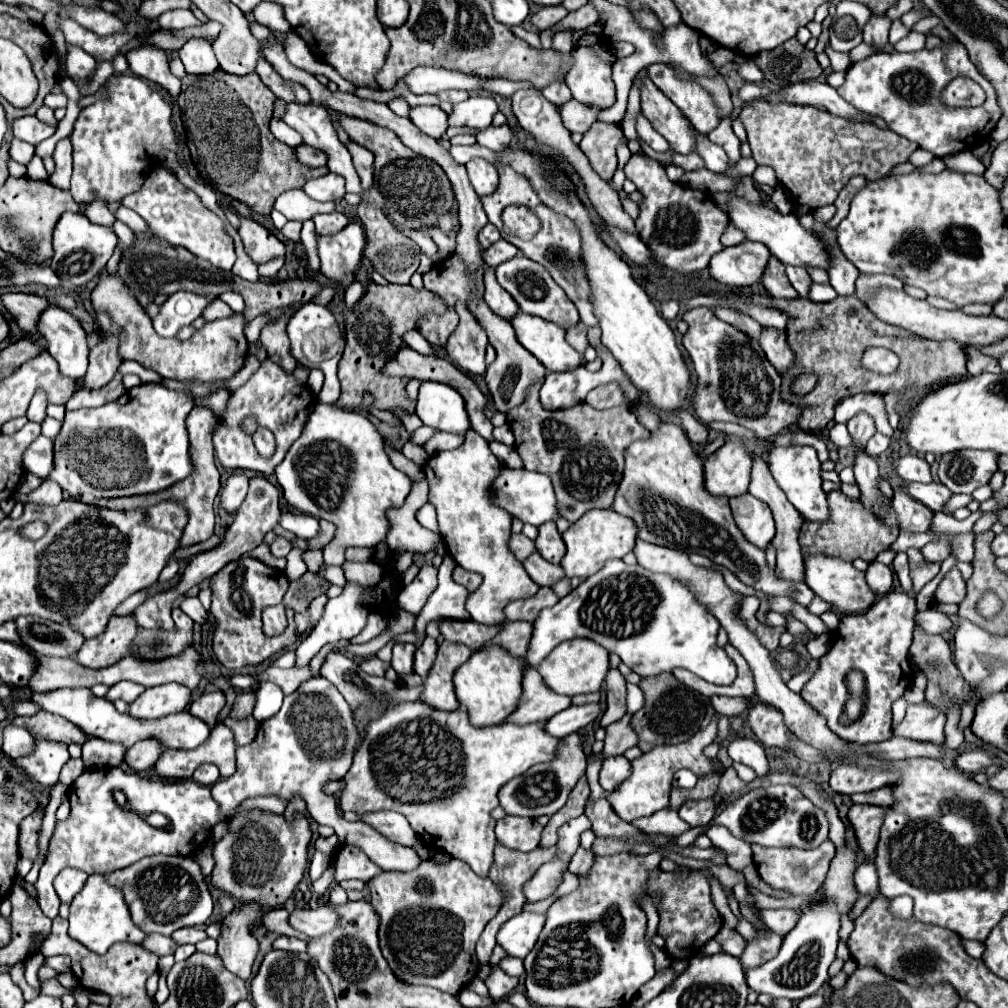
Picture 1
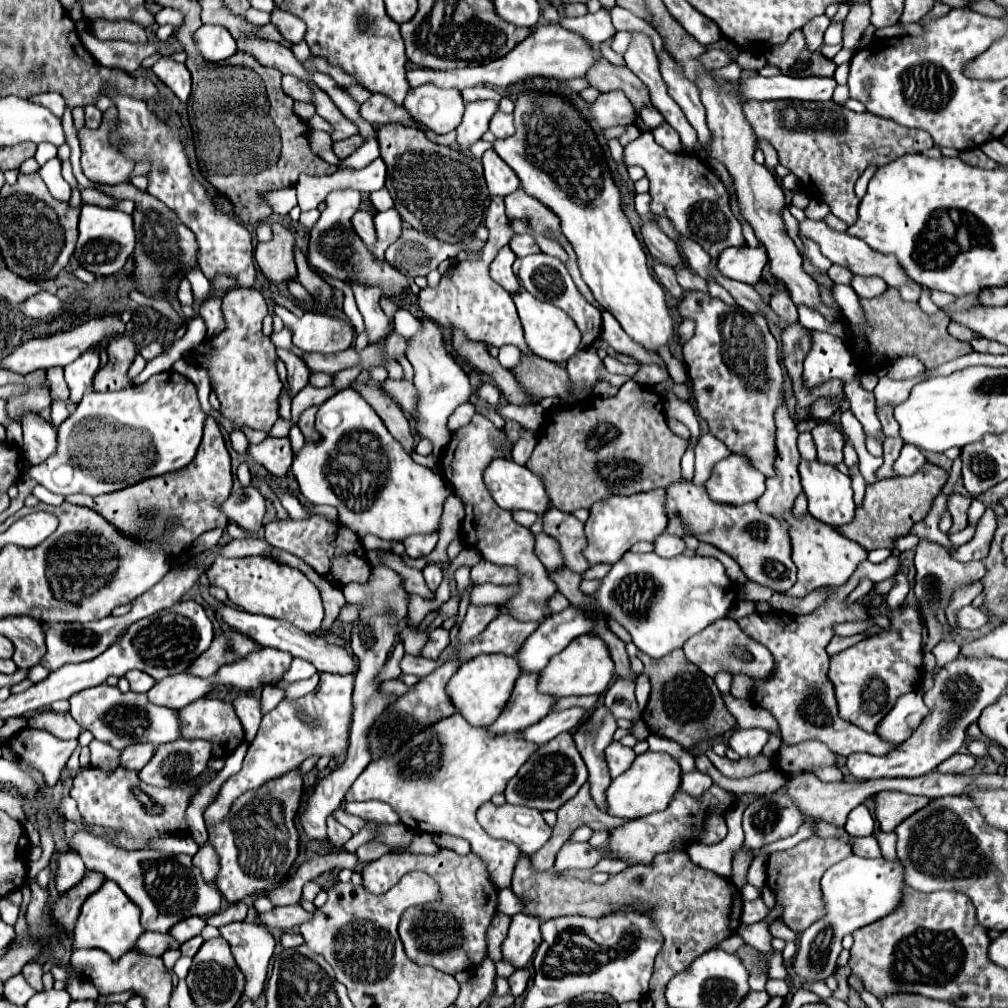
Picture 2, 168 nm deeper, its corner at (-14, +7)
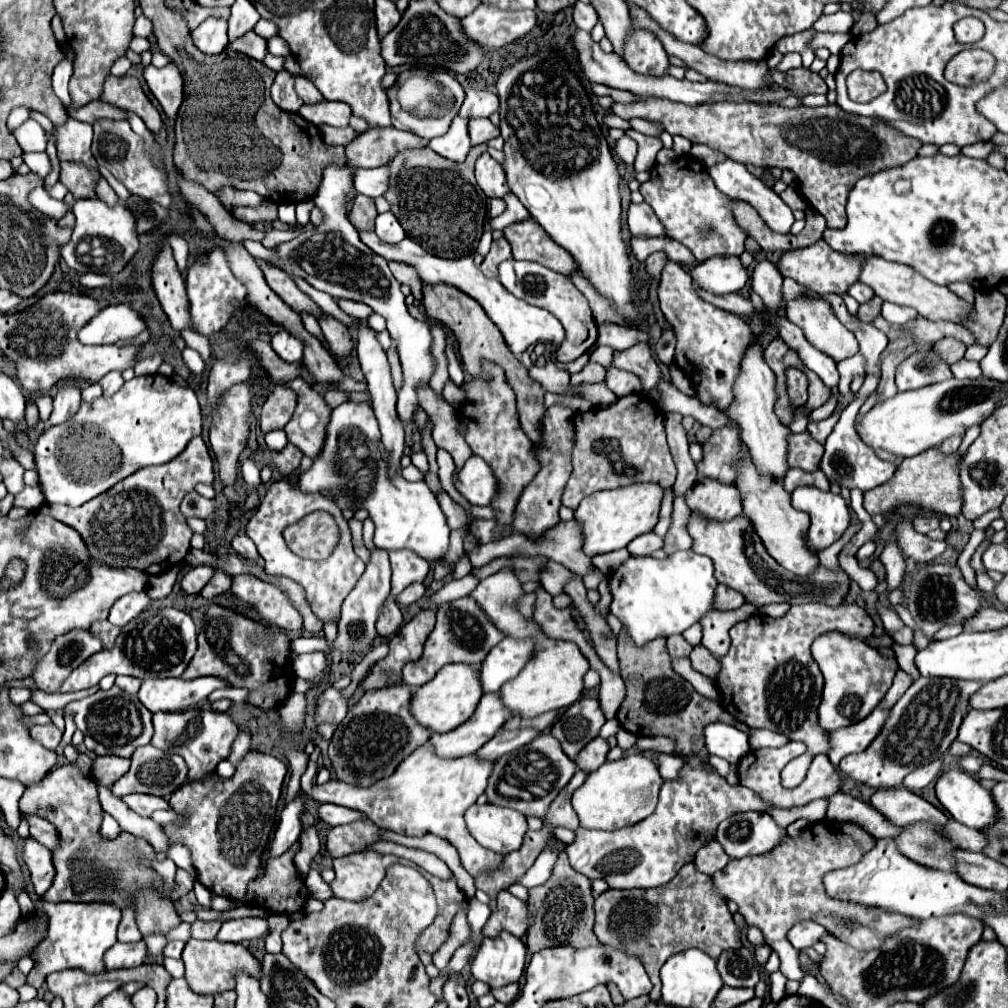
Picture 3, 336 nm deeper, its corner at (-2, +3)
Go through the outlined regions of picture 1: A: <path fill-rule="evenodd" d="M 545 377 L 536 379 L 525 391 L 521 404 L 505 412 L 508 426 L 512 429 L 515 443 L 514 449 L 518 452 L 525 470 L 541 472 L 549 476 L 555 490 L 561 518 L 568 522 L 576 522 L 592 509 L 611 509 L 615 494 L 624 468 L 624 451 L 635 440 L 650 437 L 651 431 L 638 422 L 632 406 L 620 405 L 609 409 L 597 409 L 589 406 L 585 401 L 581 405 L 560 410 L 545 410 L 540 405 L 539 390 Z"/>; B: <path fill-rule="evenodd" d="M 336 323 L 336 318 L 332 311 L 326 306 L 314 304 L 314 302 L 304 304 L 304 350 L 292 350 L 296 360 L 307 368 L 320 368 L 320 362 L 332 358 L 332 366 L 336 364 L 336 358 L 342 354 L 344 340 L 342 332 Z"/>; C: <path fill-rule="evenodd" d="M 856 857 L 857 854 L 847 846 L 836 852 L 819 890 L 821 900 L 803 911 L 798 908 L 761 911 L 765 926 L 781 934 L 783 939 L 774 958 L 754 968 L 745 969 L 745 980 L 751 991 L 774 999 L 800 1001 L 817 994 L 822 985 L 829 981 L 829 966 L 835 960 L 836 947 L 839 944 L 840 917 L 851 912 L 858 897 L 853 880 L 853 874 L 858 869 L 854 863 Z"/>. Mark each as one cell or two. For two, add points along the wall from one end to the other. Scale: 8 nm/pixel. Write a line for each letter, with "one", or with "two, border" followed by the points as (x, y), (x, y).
A: one
B: one
C: two, border (803, 911), (793, 928), (783, 937)

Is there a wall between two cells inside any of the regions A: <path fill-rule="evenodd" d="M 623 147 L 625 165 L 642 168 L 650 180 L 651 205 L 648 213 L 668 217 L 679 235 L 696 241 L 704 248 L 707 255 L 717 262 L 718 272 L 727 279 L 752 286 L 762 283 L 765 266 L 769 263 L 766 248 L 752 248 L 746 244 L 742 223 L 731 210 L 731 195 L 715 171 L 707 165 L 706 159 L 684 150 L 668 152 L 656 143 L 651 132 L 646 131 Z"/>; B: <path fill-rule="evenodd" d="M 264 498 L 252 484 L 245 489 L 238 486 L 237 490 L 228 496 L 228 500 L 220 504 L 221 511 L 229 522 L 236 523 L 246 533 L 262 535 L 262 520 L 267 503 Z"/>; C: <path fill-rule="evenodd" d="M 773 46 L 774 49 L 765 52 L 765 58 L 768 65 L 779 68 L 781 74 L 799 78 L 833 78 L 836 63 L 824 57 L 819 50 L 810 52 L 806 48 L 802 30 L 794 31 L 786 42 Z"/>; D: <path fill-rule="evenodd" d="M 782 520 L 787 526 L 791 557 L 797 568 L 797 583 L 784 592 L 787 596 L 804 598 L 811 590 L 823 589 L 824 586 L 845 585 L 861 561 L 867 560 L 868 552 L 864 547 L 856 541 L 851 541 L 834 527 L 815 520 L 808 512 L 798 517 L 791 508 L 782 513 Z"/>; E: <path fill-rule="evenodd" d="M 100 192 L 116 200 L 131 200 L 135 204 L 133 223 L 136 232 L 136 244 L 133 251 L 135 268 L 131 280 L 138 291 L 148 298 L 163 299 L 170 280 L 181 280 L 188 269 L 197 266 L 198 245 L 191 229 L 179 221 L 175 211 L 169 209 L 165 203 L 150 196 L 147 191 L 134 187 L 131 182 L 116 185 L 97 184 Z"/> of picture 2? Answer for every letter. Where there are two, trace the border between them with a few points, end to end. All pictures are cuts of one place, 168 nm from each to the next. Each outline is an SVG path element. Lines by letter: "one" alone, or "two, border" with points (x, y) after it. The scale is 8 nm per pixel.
A: two, border (746, 245), (727, 247), (717, 257), (717, 260)
B: one
C: one
D: one
E: one

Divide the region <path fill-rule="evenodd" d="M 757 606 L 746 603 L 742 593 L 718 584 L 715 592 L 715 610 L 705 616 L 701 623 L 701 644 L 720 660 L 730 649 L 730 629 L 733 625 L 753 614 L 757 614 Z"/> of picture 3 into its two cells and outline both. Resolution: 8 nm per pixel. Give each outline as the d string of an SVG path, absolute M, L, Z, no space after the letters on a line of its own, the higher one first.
M718 584L715 592L715 610L732 611L740 608L745 603L742 593L734 591L734 589L730 589L730 587L724 584Z
M745 603L738 609L732 611L713 610L705 616L701 623L702 640L701 644L712 653L713 657L720 660L730 649L730 629L733 625L744 619L748 619L753 614L757 614L757 606Z

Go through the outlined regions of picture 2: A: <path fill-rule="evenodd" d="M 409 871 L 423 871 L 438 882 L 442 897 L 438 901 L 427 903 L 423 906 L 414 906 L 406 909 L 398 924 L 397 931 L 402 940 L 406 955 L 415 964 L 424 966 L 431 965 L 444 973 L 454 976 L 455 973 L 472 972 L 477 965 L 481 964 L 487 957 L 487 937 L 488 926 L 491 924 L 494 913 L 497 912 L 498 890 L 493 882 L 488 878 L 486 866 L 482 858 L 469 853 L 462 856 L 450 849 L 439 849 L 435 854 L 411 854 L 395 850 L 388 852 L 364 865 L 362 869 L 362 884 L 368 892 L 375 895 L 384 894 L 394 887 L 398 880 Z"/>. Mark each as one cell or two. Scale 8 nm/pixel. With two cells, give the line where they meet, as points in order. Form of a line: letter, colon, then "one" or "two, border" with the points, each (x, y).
A: one

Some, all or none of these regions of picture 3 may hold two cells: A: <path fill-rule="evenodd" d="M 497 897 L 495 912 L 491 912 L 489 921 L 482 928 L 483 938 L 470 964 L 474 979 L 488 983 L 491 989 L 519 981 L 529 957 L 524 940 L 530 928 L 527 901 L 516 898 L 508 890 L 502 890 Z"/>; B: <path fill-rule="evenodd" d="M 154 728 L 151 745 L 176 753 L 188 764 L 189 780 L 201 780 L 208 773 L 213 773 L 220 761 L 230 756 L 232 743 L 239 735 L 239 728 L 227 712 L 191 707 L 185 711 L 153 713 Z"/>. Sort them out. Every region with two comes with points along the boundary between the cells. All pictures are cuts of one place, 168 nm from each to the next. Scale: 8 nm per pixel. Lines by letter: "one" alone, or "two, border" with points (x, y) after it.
A: two, border (483, 936), (493, 936), (500, 930), (505, 929), (523, 939)
B: one

